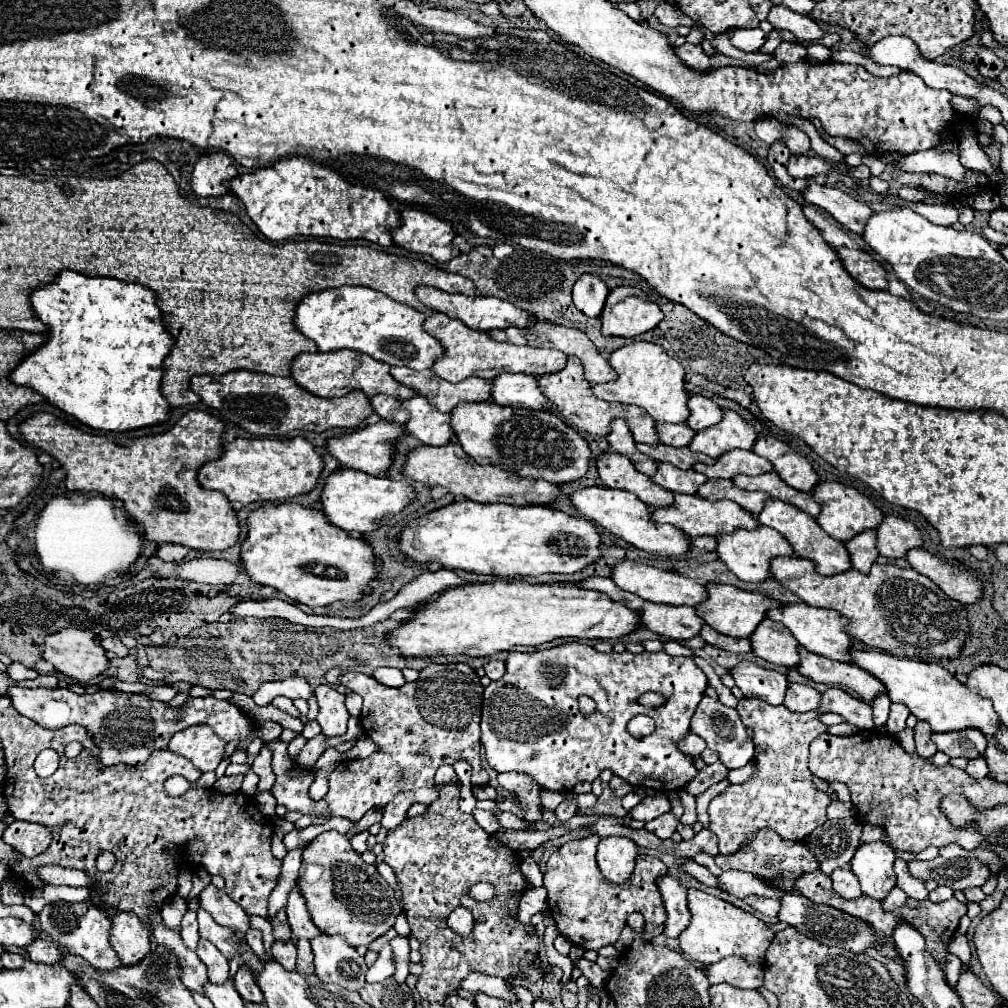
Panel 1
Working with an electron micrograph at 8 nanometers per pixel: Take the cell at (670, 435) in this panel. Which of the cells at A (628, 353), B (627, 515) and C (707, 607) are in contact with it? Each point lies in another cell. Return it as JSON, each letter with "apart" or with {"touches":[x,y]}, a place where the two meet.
{"A":{"touches":[671,422]},"B":"apart","C":"apart"}

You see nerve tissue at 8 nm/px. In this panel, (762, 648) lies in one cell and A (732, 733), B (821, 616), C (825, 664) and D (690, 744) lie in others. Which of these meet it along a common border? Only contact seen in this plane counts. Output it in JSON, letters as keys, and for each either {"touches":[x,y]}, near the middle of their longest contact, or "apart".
{"A":"apart","B":{"touches":[785,627]},"C":{"touches":[798,656]},"D":"apart"}

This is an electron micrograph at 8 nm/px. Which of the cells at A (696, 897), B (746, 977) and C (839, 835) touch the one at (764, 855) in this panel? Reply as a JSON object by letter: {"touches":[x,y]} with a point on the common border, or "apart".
{"A":"apart","B":"apart","C":{"touches":[813,854]}}

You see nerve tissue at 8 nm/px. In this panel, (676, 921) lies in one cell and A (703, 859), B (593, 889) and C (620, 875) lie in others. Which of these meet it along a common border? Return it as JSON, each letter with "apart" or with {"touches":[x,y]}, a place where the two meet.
{"A":"apart","B":{"touches":[661,900]},"C":"apart"}

